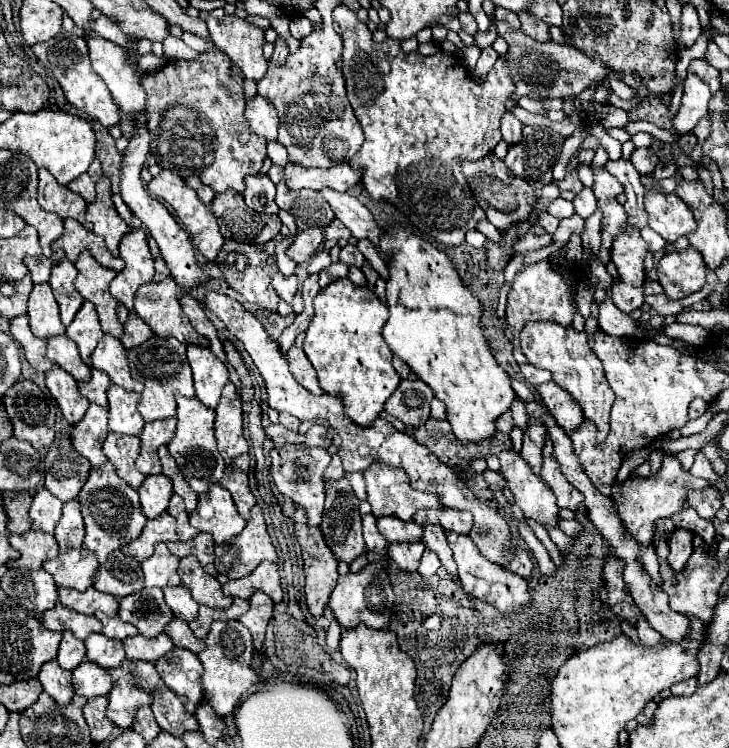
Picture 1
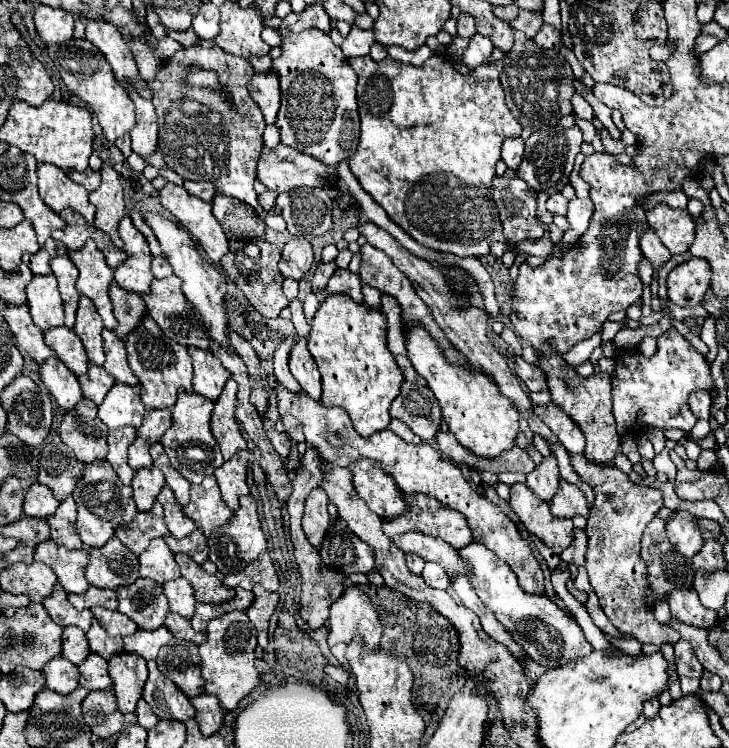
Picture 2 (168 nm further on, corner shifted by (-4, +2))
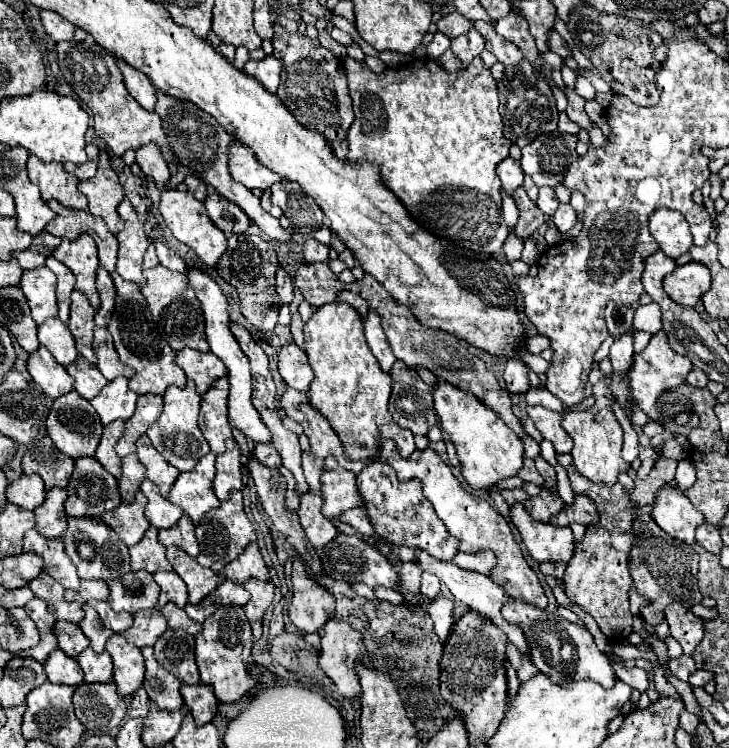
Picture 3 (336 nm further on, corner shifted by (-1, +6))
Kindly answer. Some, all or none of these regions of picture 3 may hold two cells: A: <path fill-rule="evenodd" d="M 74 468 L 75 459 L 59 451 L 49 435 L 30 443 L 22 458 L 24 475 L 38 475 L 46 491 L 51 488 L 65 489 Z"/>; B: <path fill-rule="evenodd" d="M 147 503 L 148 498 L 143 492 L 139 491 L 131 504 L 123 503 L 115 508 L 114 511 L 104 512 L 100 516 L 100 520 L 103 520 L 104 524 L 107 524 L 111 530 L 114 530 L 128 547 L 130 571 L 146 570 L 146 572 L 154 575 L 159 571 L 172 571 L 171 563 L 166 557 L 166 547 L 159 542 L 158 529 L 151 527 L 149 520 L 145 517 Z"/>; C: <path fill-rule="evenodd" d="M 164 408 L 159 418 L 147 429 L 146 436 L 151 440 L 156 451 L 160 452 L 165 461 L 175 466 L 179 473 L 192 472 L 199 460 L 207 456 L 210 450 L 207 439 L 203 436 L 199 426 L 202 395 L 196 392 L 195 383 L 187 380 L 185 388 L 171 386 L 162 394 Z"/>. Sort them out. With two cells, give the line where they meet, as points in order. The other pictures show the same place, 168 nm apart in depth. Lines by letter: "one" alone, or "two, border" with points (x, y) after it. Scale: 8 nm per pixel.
A: one
B: two, border (152, 527), (139, 541), (128, 548)
C: one

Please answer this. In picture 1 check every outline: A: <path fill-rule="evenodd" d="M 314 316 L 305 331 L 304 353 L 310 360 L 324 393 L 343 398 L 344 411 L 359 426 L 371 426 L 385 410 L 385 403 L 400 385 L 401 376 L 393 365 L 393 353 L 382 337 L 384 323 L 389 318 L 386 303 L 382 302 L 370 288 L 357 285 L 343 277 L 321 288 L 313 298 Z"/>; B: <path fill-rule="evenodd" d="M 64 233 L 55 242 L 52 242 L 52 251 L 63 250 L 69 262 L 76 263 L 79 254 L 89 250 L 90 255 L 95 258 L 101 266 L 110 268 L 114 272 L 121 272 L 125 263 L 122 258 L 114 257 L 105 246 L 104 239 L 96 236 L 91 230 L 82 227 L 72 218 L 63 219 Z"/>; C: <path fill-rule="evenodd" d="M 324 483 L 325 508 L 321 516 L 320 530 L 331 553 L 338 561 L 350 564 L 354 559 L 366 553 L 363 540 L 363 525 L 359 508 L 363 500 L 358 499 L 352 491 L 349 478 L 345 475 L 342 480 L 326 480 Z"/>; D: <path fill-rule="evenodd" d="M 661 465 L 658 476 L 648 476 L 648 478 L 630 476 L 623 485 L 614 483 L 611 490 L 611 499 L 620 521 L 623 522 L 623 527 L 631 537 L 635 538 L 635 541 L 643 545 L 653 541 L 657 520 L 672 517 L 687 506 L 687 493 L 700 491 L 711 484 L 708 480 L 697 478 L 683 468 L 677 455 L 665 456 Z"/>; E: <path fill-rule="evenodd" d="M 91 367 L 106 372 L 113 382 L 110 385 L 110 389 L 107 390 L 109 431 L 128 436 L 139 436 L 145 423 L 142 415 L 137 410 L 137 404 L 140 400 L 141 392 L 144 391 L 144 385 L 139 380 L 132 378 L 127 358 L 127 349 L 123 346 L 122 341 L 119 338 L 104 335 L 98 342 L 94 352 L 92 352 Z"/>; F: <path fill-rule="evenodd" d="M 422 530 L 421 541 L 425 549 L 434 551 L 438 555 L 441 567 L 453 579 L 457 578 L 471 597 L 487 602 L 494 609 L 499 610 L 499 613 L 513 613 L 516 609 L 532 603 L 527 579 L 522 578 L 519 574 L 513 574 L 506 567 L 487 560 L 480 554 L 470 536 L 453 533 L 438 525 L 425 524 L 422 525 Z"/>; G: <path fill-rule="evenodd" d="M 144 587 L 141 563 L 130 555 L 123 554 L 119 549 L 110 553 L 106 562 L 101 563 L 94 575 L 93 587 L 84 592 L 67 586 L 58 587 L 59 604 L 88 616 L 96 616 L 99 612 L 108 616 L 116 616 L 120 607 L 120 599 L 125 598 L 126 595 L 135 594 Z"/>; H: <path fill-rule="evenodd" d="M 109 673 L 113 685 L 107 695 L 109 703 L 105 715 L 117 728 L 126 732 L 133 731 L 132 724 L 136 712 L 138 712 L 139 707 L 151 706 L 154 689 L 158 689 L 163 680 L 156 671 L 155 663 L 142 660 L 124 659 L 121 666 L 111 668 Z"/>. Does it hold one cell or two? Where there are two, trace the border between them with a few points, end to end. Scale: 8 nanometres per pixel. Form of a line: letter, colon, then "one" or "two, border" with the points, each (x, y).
A: one
B: one
C: one
D: one
E: two, border (113, 383), (127, 389), (140, 393)
F: two, border (445, 530), (445, 540), (452, 552), (452, 559), (457, 569), (457, 577)
G: two, border (93, 587), (100, 591), (111, 593), (119, 599)
H: one

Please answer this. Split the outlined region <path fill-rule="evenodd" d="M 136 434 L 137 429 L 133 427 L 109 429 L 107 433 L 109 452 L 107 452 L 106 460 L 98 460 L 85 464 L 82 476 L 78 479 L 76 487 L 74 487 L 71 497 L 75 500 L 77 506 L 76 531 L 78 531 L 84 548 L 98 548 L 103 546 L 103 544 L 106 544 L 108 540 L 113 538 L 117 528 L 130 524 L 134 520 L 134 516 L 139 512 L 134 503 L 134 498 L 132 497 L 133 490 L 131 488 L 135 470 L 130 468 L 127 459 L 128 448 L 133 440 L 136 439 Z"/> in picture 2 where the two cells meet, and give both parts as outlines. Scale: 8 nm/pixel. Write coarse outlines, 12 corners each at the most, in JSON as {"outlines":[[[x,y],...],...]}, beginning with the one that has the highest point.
{"outlines":[[[133,427],[109,429],[106,460],[126,486],[135,470],[128,448],[136,439]],[[107,460],[85,464],[71,497],[84,548],[98,548],[138,508]]]}

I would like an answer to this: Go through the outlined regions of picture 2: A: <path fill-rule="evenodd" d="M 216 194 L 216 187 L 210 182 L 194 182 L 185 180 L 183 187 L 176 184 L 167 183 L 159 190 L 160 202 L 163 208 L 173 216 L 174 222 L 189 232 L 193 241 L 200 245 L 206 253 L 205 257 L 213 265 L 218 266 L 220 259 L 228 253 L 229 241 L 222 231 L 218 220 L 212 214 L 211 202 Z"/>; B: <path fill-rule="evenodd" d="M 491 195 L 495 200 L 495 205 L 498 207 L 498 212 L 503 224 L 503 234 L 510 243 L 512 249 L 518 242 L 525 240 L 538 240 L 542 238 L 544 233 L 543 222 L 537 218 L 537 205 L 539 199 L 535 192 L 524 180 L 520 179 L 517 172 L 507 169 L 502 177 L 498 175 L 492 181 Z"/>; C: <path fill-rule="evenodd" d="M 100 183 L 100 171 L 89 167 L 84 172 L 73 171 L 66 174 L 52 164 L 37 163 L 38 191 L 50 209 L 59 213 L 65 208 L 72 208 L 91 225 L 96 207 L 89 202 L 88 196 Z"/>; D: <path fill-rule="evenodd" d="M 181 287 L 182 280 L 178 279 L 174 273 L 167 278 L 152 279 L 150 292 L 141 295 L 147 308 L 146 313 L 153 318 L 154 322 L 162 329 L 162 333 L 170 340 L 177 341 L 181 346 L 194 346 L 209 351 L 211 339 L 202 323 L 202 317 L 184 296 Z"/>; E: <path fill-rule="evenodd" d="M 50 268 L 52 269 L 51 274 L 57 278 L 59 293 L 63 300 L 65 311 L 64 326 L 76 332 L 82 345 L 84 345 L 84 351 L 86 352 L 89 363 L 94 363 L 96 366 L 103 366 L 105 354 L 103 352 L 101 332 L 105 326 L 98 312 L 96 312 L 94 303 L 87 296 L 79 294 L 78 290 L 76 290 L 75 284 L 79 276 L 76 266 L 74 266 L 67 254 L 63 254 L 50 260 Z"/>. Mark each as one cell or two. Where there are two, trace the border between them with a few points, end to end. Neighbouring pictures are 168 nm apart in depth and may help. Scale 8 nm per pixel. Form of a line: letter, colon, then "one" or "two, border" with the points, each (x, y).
A: two, border (182, 187), (203, 201), (210, 203)
B: one
C: two, border (68, 174), (70, 178), (81, 183), (89, 191)
D: one
E: two, border (81, 295), (78, 299), (73, 329)

